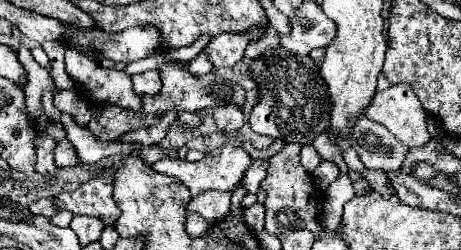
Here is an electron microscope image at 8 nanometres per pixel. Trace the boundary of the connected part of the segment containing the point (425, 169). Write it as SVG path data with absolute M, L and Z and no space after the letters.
M419 161L419 163L415 163L415 169L411 171L417 179L421 179L421 181L429 181L431 177L435 177L439 171L431 165L431 163L427 163L427 161Z

